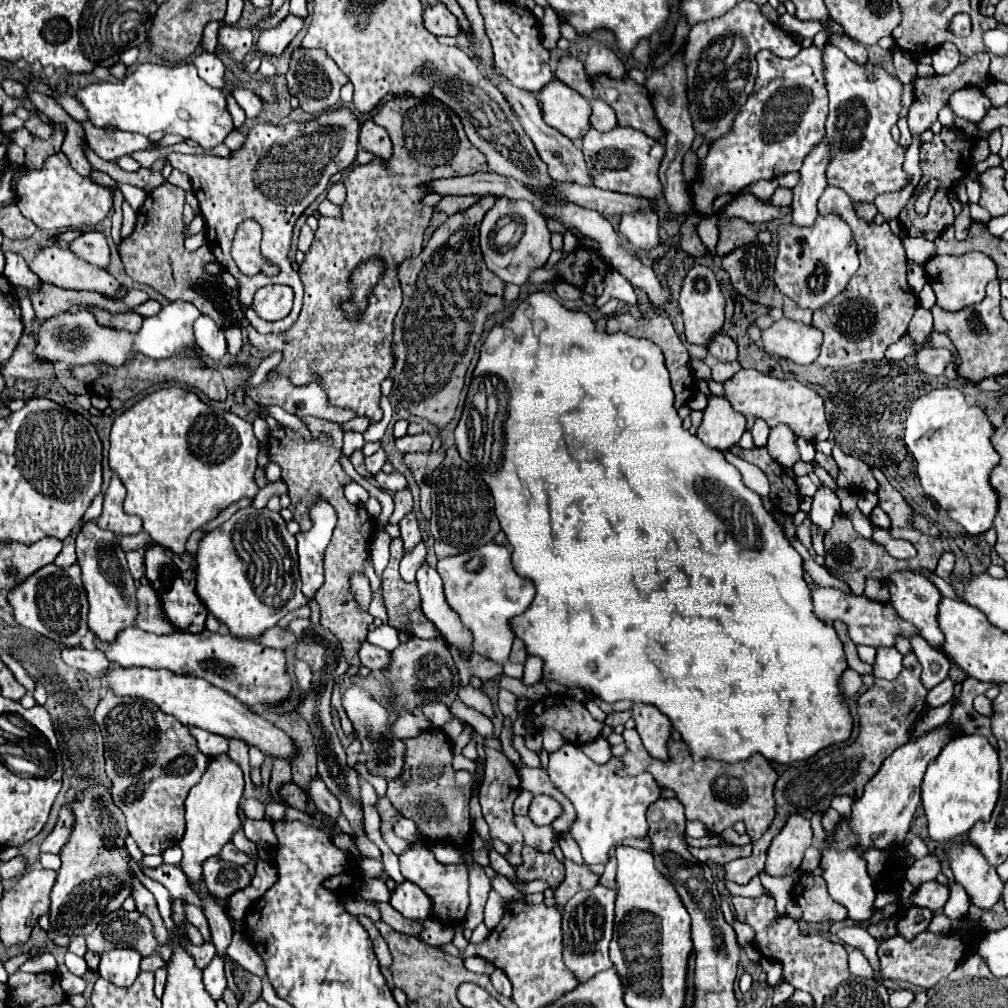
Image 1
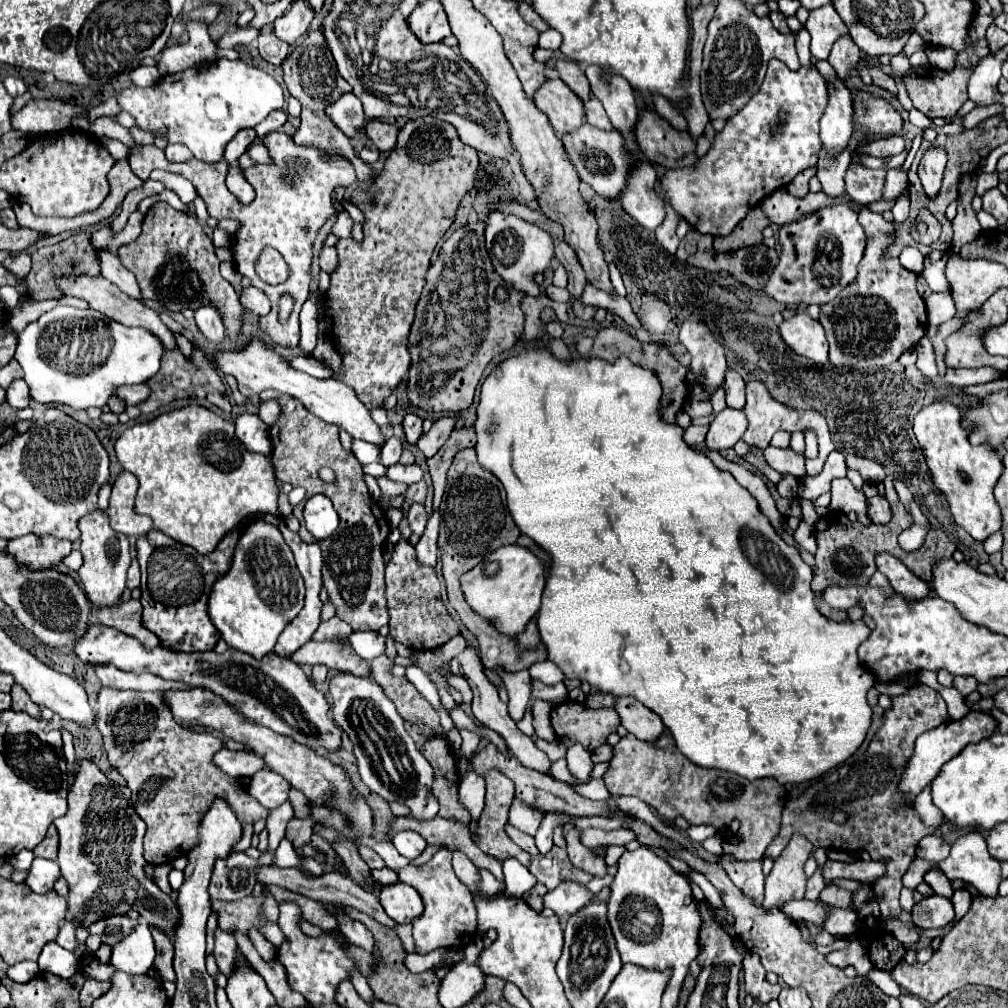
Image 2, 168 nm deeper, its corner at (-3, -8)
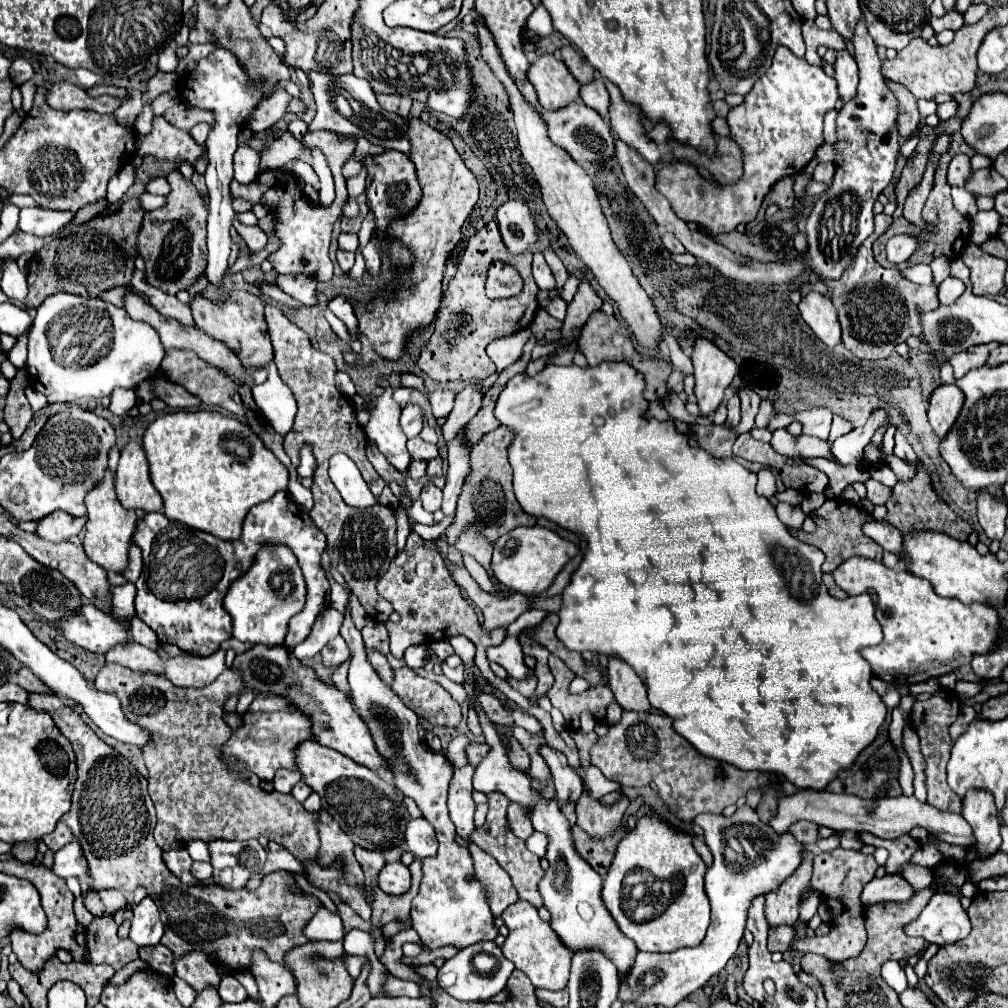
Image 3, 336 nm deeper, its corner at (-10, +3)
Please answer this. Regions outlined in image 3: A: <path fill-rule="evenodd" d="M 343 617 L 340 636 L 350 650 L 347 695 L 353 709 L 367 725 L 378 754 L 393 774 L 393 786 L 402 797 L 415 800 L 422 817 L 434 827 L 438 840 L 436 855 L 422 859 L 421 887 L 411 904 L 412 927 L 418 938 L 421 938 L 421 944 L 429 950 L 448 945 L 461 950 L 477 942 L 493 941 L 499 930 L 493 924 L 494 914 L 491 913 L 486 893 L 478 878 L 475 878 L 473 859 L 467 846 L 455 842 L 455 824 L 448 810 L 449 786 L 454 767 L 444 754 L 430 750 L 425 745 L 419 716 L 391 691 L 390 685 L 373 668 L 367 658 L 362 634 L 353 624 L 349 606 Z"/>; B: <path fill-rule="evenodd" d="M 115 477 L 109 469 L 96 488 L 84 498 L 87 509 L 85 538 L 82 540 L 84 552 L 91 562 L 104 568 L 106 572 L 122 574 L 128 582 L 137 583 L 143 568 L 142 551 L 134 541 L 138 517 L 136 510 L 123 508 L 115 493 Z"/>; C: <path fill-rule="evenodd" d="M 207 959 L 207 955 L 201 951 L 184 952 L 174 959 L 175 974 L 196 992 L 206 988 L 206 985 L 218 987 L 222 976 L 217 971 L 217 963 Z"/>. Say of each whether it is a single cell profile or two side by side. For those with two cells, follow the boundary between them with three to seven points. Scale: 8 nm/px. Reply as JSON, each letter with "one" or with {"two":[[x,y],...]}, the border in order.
{"A":"one","B":{"two":[[133,542],[129,547],[128,561],[122,571],[122,575]]},"C":"one"}

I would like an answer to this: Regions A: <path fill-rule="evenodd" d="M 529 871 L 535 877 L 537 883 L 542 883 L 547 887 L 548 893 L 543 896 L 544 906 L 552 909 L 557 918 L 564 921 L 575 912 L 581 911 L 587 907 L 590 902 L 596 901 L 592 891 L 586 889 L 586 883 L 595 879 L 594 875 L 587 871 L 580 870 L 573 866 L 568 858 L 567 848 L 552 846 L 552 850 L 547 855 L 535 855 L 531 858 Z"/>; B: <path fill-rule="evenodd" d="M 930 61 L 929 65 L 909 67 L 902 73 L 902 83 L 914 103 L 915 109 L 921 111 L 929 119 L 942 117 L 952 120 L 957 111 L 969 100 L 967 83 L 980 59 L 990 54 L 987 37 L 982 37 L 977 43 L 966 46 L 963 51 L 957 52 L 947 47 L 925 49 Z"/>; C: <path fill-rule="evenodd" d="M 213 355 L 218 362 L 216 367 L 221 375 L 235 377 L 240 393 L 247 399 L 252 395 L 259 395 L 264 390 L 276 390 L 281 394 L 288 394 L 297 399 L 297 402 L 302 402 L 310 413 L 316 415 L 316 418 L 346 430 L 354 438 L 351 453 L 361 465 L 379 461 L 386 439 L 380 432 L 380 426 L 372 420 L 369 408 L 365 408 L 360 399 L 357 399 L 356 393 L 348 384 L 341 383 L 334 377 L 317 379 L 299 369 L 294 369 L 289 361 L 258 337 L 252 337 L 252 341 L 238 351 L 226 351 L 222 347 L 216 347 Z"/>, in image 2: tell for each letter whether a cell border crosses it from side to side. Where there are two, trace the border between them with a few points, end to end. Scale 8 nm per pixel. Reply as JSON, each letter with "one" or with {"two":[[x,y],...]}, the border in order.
{"A":{"two":[[584,884],[575,880],[563,879],[552,890],[548,891]]},"B":{"two":[[957,52],[954,56],[953,67],[950,69],[942,69],[929,64]]},"C":{"two":[[354,438],[367,440],[380,450]]}}

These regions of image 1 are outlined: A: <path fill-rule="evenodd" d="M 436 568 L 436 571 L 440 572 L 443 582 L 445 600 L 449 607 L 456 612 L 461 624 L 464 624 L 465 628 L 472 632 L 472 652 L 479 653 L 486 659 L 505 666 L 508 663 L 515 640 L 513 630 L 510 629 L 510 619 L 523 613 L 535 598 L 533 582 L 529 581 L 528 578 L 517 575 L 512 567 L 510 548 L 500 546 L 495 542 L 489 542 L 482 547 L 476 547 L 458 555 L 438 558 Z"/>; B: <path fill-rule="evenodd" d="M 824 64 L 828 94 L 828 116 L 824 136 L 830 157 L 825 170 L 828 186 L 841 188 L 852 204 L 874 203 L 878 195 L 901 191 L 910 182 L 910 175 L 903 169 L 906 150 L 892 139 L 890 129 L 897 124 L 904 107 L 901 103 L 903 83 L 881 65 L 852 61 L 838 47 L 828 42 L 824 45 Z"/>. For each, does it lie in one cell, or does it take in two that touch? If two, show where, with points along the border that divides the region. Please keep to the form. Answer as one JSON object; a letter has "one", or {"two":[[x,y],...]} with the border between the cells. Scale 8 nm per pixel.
{"A":"one","B":"one"}

